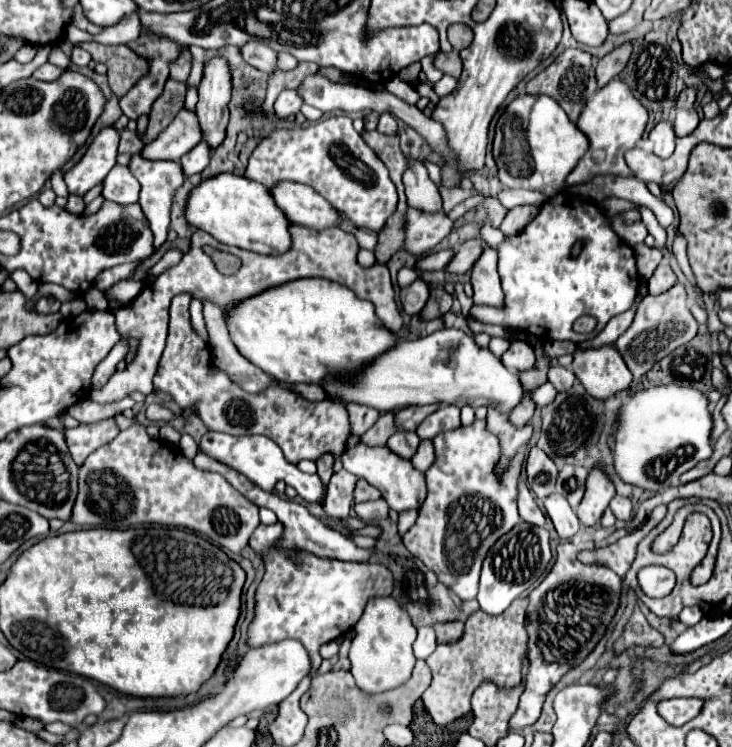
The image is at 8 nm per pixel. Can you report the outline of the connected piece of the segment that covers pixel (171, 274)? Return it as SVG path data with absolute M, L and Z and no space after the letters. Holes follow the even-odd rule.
M292 226L292 240L294 240L292 250L288 250L288 254L282 254L278 258L268 258L262 254L252 254L248 250L236 250L232 246L224 246L224 244L216 242L210 234L196 230L192 234L190 250L184 254L182 262L176 268L166 270L164 274L158 276L156 282L144 286L140 296L134 302L112 310L112 314L116 318L116 328L118 328L122 338L110 350L108 358L104 358L104 362L96 368L96 372L92 376L92 388L98 390L100 386L104 386L104 382L108 382L108 378L116 372L116 364L126 358L128 340L132 338L132 334L128 334L128 326L132 326L132 330L138 330L136 338L140 338L140 348L138 348L138 354L140 354L140 392L142 394L152 392L152 378L158 370L158 362L160 362L160 356L162 356L166 346L168 336L168 306L170 306L172 298L180 292L190 292L190 294L198 296L198 300L202 300L202 302L210 300L216 306L220 306L222 310L230 310L236 304L240 304L252 296L258 296L270 288L282 286L290 280L304 278L304 276L326 278L326 280L338 282L342 286L348 286L354 294L358 294L358 298L370 300L376 306L378 318L388 326L388 330L398 332L402 328L402 314L400 314L396 300L394 300L394 288L390 282L388 266L376 264L368 270L362 268L356 260L358 252L360 252L360 244L358 244L354 234L348 234L344 230L324 230L324 234L332 234L332 236L314 236L314 234L316 234L316 230L304 230L302 226ZM204 244L216 244L216 250L230 252L230 254L238 256L242 260L240 272L234 276L222 276L216 270L212 258L202 250Z

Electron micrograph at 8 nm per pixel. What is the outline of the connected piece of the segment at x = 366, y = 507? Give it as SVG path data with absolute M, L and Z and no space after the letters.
M380 498L374 502L362 502L362 504L354 504L354 510L358 514L360 520L364 522L372 522L372 520L384 520L388 518L388 504Z

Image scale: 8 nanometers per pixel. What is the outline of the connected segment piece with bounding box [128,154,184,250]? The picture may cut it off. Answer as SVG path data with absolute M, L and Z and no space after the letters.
M140 154L132 156L130 162L130 172L134 174L134 178L140 182L142 190L140 190L140 206L144 216L150 222L150 230L154 236L154 248L158 250L159 247L167 240L168 224L170 224L170 206L172 206L172 196L174 190L178 190L178 186L184 182L184 174L180 170L178 162L168 162L168 160L160 160L160 162L148 162L144 158L140 158Z

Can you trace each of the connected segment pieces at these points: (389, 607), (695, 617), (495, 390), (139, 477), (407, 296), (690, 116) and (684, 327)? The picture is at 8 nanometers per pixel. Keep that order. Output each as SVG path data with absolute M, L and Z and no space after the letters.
M390 596L386 598L372 598L364 614L354 626L356 638L352 640L350 648L350 662L352 662L352 676L356 680L356 686L360 686L362 692L366 694L380 694L392 688L402 686L414 670L414 654L412 654L412 644L416 640L416 628L412 626L408 614L400 610L398 602Z
M692 606L692 608L684 608L682 612L680 612L680 622L684 622L686 626L694 626L694 624L698 624L700 620L702 620L702 610L698 608L698 606Z
M442 328L426 338L396 344L388 354L382 354L372 362L356 386L340 386L340 382L332 382L332 386L324 388L328 394L334 394L344 402L366 404L380 412L412 404L454 404L456 408L484 406L500 414L510 414L522 402L524 394L528 394L536 408L552 404L558 394L550 382L544 382L534 390L524 390L518 372L508 370L488 348L480 348L470 334L454 328Z
M142 424L122 430L112 442L92 452L80 468L80 492L72 522L98 528L164 524L204 534L212 544L240 554L260 524L258 506L242 496L224 476L194 466L178 448L148 436Z
M422 280L412 282L410 286L400 290L400 302L402 302L404 312L408 314L420 312L428 302L428 286Z
M684 88L678 94L676 100L676 116L672 120L672 128L678 136L688 136L690 132L694 132L694 128L698 126L700 118L694 110L694 100L696 100L696 90L694 88Z
M676 282L668 292L658 294L658 296L650 296L648 294L640 302L632 326L616 340L614 346L622 354L624 362L628 364L630 372L634 374L634 378L640 378L658 360L662 360L664 356L672 354L682 344L688 344L696 334L698 334L698 322L694 320L690 308L688 308L686 288L684 288L684 284Z

